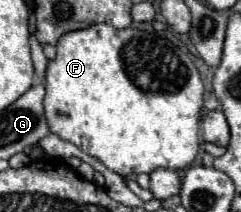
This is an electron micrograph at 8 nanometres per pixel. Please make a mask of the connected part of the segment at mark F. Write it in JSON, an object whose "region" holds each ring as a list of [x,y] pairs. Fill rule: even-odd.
{"region":[[[99,23],[99,25],[91,25],[87,29],[77,29],[75,33],[65,33],[59,41],[57,41],[57,57],[49,61],[47,65],[47,73],[45,73],[45,99],[43,99],[43,109],[45,109],[45,117],[47,117],[47,127],[51,133],[55,133],[57,137],[63,137],[65,141],[71,141],[73,145],[77,145],[79,149],[83,149],[87,155],[99,159],[107,169],[119,173],[119,175],[131,175],[131,173],[151,173],[157,167],[165,167],[165,169],[185,169],[199,151],[199,113],[203,107],[203,81],[199,77],[199,71],[195,67],[195,63],[191,61],[189,53],[177,45],[173,45],[171,41],[167,41],[165,37],[159,37],[157,33],[147,33],[141,29],[115,29],[113,25],[107,23]],[[139,73],[147,73],[147,81],[137,81],[135,77]]]}

